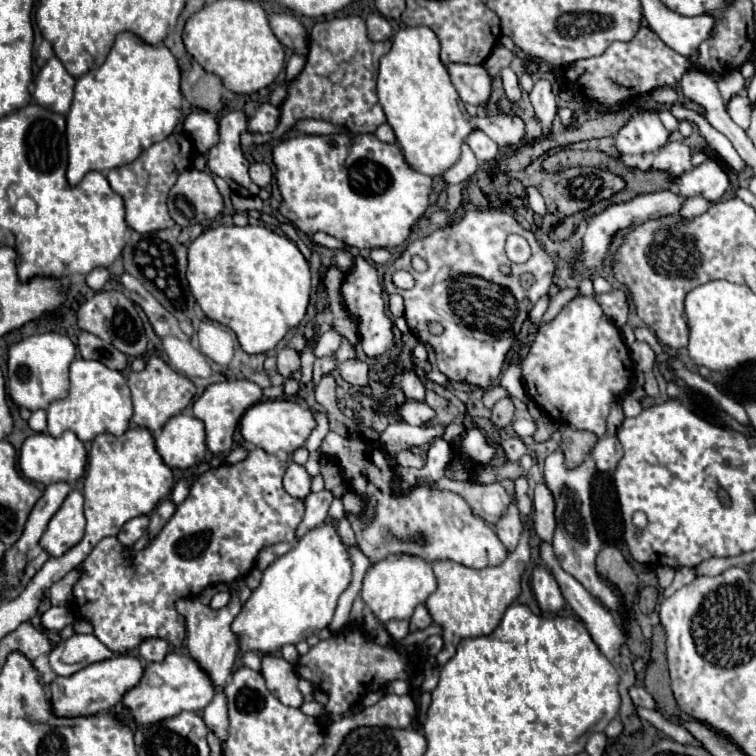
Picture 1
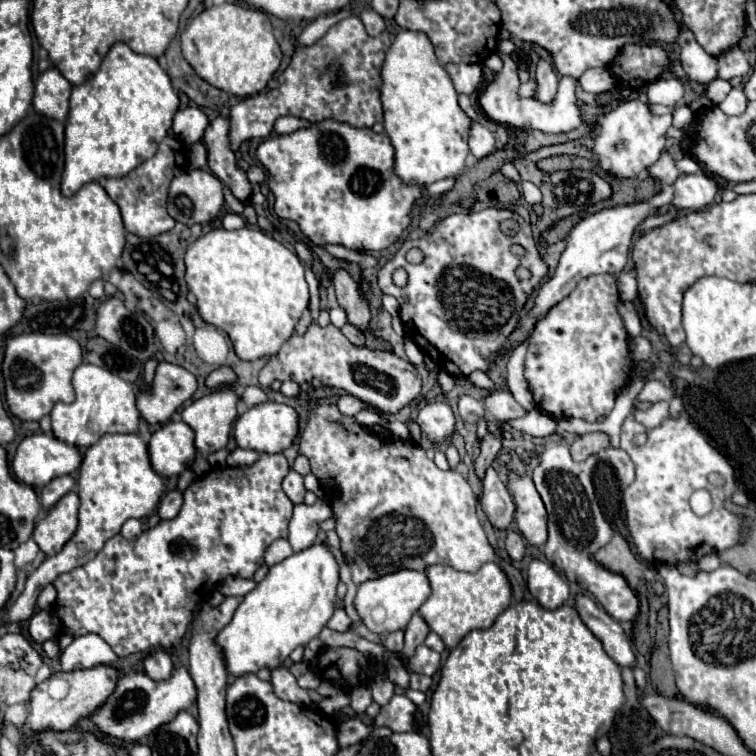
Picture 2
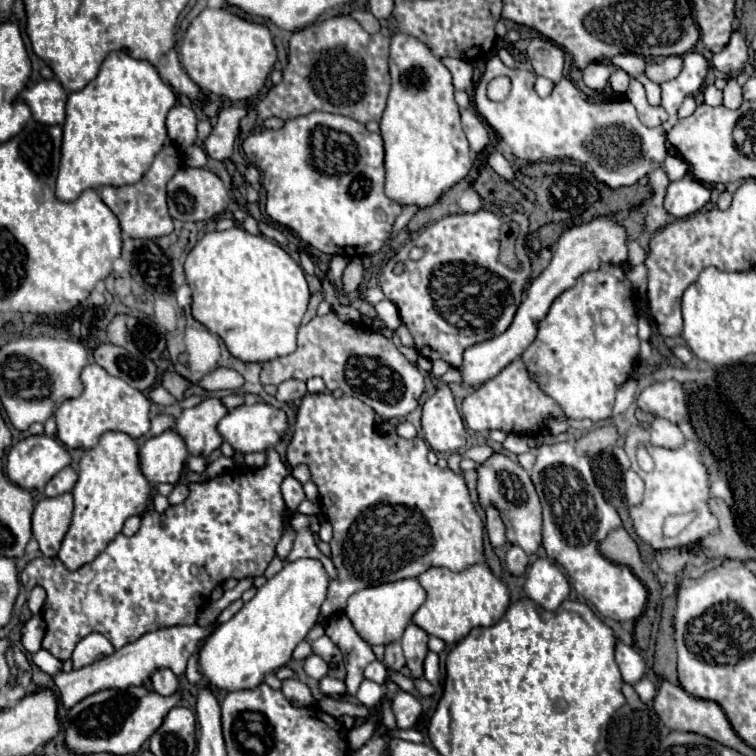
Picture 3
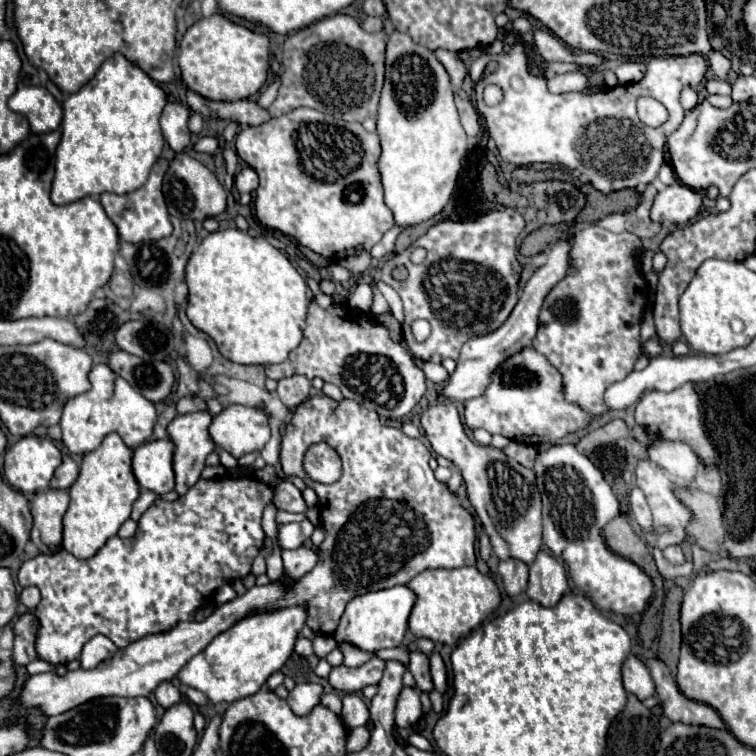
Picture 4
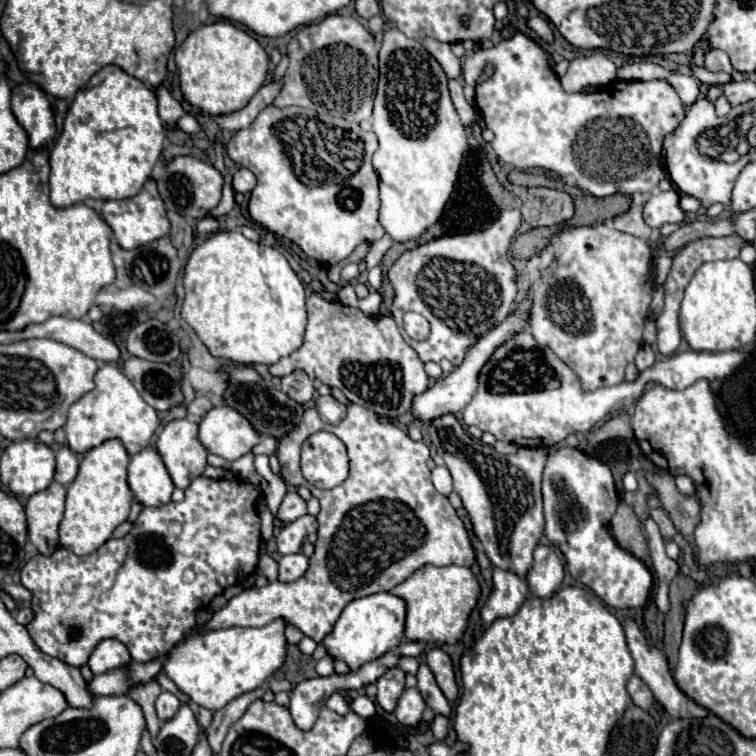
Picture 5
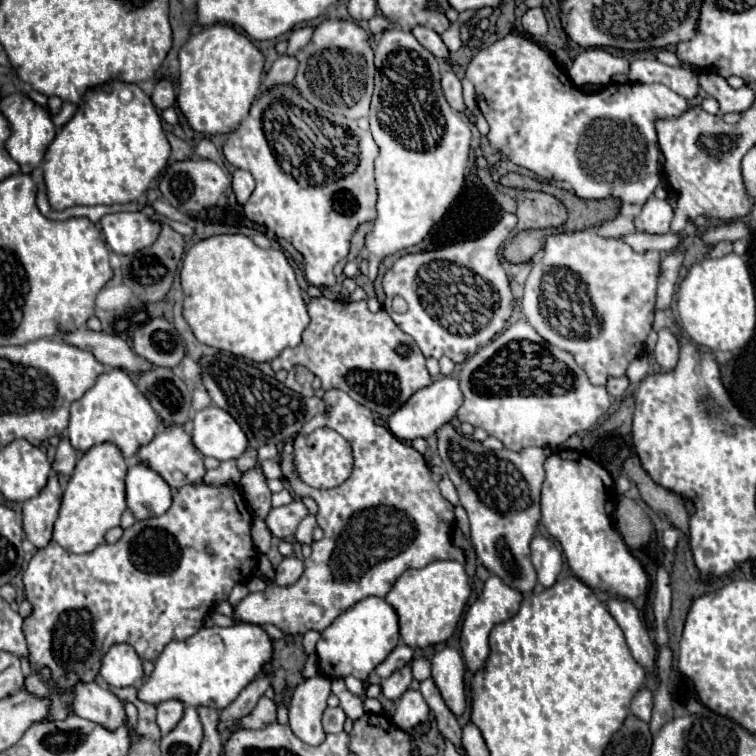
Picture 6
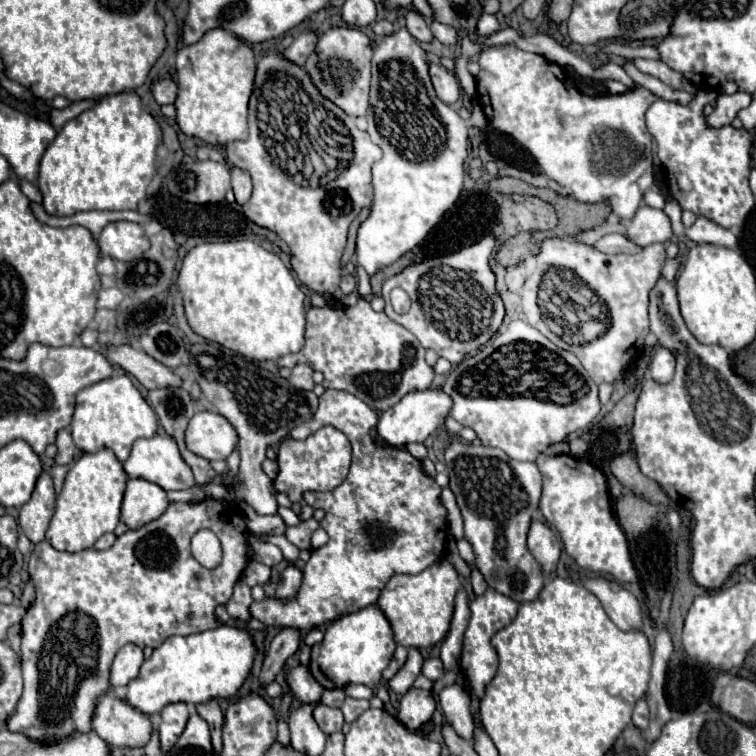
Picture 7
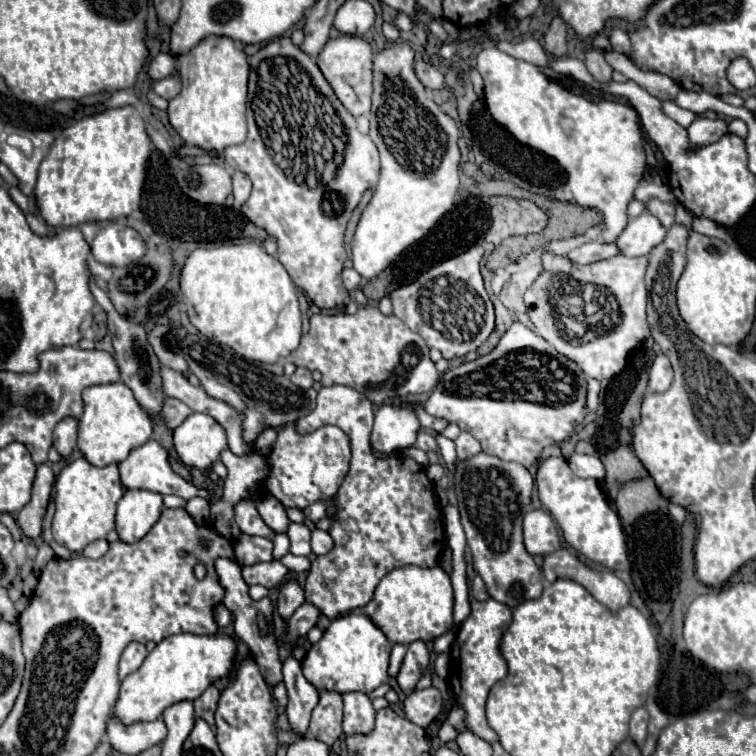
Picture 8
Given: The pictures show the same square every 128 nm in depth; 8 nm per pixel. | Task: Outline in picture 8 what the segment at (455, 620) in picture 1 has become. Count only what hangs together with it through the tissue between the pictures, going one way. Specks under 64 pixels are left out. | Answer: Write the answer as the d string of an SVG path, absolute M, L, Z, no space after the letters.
M400 566L390 570L374 590L374 598L362 612L386 634L392 644L410 644L414 640L436 640L452 626L452 584L448 574L440 568Z

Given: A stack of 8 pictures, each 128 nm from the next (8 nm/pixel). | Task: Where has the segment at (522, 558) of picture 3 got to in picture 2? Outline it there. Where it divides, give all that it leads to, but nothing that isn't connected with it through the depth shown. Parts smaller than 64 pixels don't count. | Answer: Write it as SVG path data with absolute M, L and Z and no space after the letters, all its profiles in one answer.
M508 530L508 534L506 534L506 552L508 552L508 556L512 560L522 560L524 550L526 550L526 544L524 544L522 536L514 530Z

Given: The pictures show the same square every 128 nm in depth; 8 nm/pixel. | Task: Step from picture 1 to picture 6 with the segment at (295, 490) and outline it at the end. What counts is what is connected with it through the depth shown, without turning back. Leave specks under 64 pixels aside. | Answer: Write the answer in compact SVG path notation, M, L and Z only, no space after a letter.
M298 500L298 502L292 502L288 506L282 506L282 508L272 508L268 518L264 520L266 526L270 528L270 532L280 538L280 540L288 540L292 538L296 526L300 524L300 520L308 514L306 506Z

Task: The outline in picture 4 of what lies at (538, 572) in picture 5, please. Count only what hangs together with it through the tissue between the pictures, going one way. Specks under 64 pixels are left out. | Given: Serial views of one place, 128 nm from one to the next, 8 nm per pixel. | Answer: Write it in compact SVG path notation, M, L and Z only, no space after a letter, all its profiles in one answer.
M538 552L534 564L530 566L526 596L538 604L552 606L558 604L560 596L568 590L564 566L548 552Z

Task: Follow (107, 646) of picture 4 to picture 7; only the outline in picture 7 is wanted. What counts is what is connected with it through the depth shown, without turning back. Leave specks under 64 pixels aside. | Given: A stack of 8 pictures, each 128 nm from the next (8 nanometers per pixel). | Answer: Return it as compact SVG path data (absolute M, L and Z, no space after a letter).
M126 644L120 648L120 652L114 658L112 664L112 674L110 674L110 684L112 686L126 686L128 680L138 676L140 664L144 662L142 648L136 644Z

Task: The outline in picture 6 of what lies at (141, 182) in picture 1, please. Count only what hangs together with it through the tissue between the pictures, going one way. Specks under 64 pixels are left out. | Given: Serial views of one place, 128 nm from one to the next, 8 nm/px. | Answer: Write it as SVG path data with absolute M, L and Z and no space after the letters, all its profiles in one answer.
M150 206L140 212L106 214L100 220L106 244L116 254L136 254L142 248L148 248L148 244L154 244L160 224L150 222L150 214L154 214Z

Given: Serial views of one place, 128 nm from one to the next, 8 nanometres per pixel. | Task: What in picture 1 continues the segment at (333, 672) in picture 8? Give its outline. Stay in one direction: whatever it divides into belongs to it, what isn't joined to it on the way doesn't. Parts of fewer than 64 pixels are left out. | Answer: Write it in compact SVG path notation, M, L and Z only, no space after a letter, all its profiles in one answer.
M388 556L386 560L370 566L362 582L362 600L372 610L380 624L390 620L408 620L418 604L424 604L426 598L436 590L436 578L432 566L426 560L416 556Z

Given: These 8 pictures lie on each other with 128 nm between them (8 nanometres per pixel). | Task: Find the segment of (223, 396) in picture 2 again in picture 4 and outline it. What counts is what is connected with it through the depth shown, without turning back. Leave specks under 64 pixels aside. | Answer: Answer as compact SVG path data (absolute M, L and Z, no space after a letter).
M192 412L176 416L166 428L168 440L174 444L172 466L176 474L176 492L180 496L196 484L206 466L206 456L216 448L212 440L208 440L210 422L210 412Z

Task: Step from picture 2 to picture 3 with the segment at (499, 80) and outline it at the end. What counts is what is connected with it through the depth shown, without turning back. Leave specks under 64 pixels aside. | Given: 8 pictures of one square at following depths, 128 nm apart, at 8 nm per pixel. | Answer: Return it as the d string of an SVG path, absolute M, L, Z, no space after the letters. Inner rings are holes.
M698 52L683 55L682 72L668 82L662 82L662 106L666 108L670 120L664 126L648 128L638 116L636 108L625 99L610 102L593 102L580 92L570 78L562 78L556 84L554 92L548 98L540 98L534 90L536 76L528 70L508 68L498 56L492 56L486 62L486 70L476 86L474 104L478 96L476 110L486 122L496 130L496 134L510 146L512 154L526 162L538 162L542 158L574 160L580 162L588 172L594 174L598 182L604 182L610 188L632 186L640 178L648 176L662 166L668 156L664 146L664 136L678 122L678 108L688 94L694 94L702 88L708 74L708 62ZM496 76L508 76L512 82L512 92L504 102L492 102L486 98L486 86Z

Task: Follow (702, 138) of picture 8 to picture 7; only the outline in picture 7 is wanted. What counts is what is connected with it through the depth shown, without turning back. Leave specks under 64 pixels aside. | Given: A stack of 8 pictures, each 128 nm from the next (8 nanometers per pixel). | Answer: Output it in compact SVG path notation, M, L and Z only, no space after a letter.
M736 92L732 96L728 94L720 94L714 112L706 118L706 126L710 128L722 128L726 124L730 124L736 118L736 112L750 106L752 96L744 94L744 92Z

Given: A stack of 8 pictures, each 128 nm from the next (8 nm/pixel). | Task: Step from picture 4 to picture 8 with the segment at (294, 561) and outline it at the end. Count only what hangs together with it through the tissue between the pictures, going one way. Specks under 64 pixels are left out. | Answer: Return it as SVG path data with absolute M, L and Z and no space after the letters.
M288 580L286 584L282 584L276 604L282 620L288 620L302 604L304 604L304 590L300 588L300 584L296 580Z

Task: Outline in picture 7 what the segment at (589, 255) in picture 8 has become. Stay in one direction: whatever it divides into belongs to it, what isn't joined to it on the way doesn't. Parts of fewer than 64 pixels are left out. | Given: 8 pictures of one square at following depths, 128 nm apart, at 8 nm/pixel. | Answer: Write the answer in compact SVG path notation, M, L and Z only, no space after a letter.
M608 234L608 236L600 238L594 244L594 248L600 250L600 252L604 252L604 254L632 254L632 252L640 250L624 234Z

